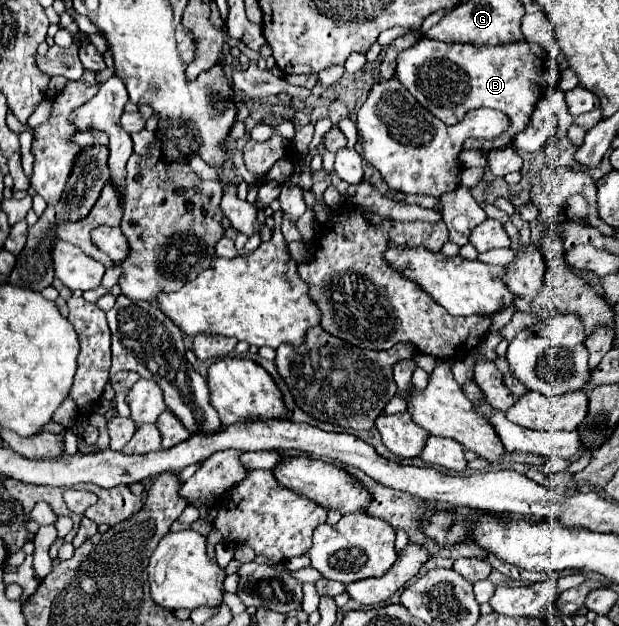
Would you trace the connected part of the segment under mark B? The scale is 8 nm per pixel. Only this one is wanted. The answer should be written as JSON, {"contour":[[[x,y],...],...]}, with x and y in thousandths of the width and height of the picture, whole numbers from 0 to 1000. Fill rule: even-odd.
{"contour":[[[690,58],[677,61],[664,77],[641,89],[641,128],[667,150],[667,157],[706,185],[716,198],[738,198],[758,176],[800,173],[819,182],[822,208],[796,224],[758,220],[751,240],[780,240],[822,233],[835,211],[842,211],[861,182],[864,166],[880,150],[877,115],[887,99],[884,83],[871,70],[829,67],[806,73],[774,73],[751,67],[709,67]]]}

